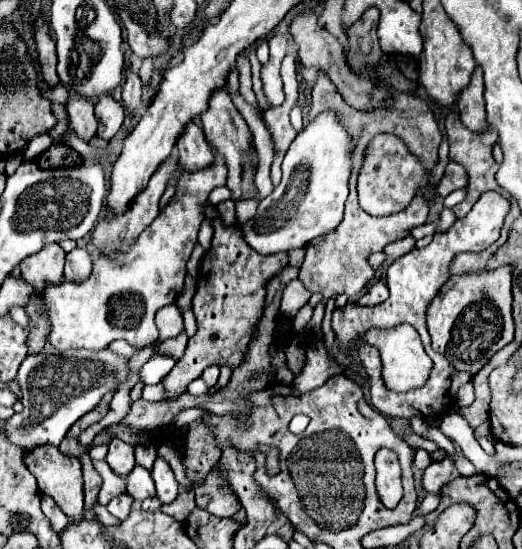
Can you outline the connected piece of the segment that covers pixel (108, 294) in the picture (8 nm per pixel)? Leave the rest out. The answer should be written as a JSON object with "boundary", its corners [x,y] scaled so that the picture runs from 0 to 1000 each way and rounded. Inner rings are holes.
{"boundary":[[[410,275],[410,293],[402,304],[391,304],[383,311],[349,311],[337,330],[337,352],[326,362],[326,370],[307,384],[307,392],[291,403],[287,413],[280,413],[241,457],[218,457],[215,464],[192,464],[180,472],[180,490],[169,508],[153,508],[153,515],[119,512],[111,519],[88,515],[84,526],[73,534],[77,541],[77,574],[88,574],[96,588],[92,621],[111,639],[134,639],[134,636],[199,636],[222,617],[241,617],[245,625],[261,632],[280,632],[299,625],[303,599],[295,592],[295,574],[303,563],[326,556],[337,548],[337,541],[349,530],[352,501],[356,501],[356,479],[368,464],[368,454],[375,450],[375,432],[383,406],[391,403],[391,370],[398,366],[398,355],[406,344],[433,337],[437,308],[429,308],[429,290],[421,290],[421,279]]]}

